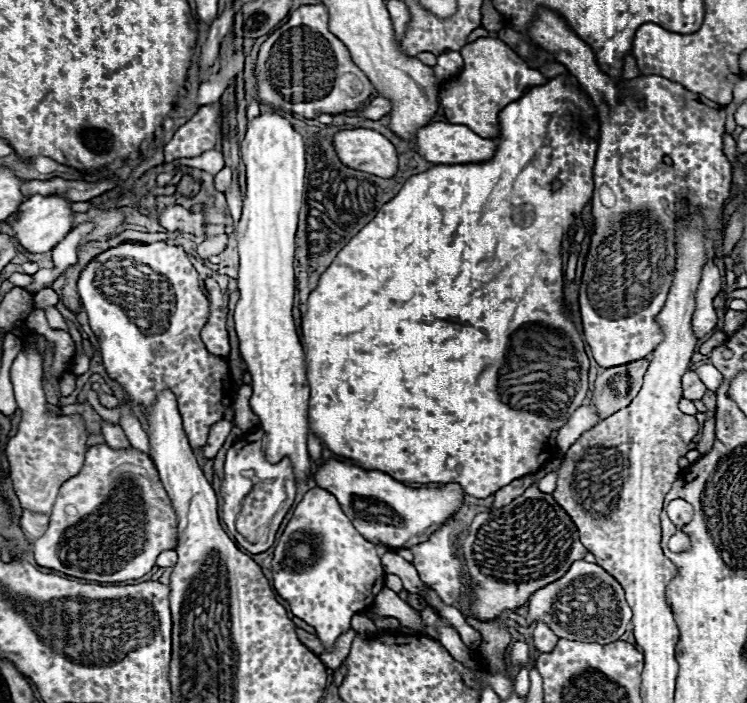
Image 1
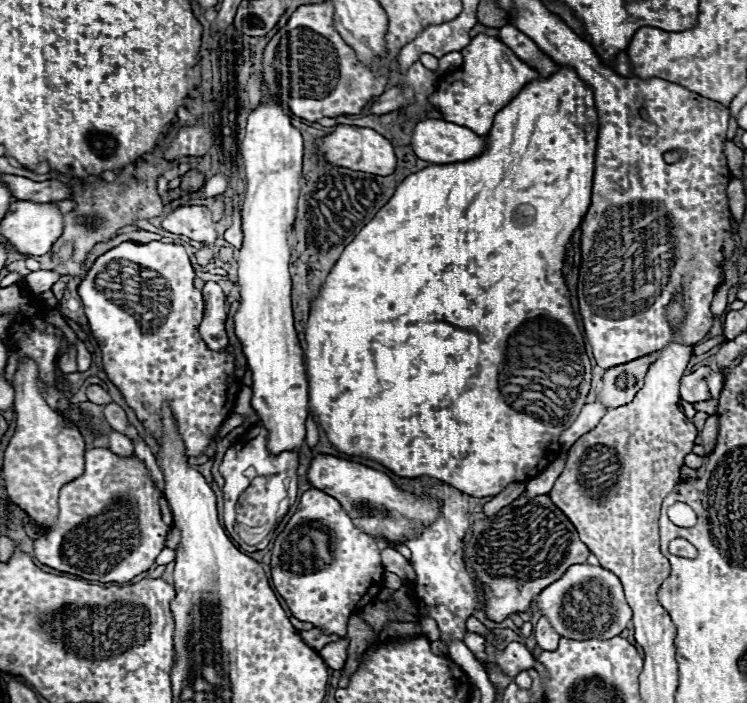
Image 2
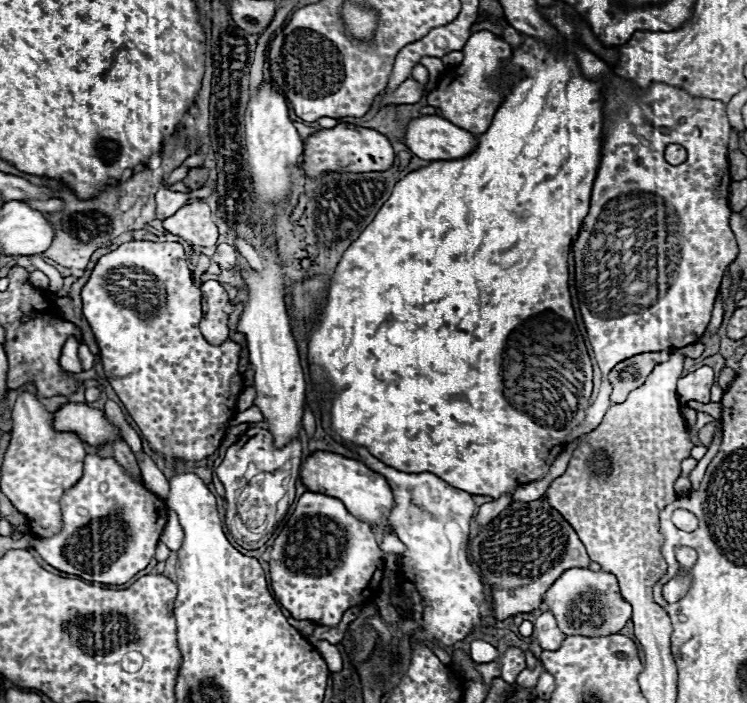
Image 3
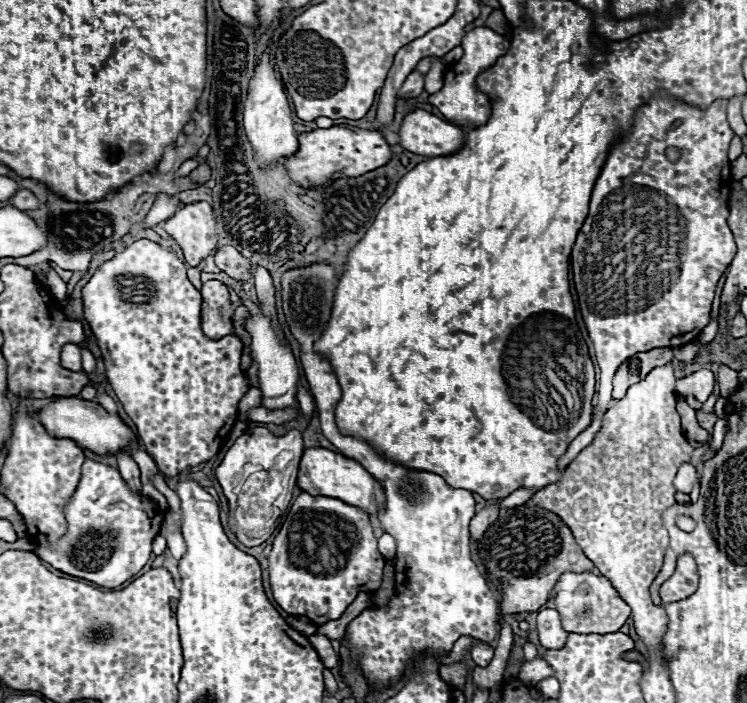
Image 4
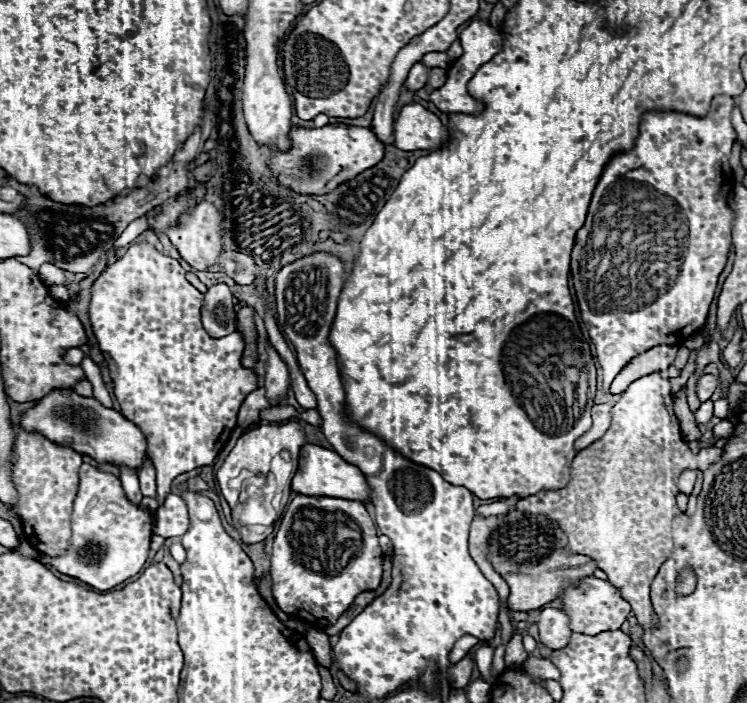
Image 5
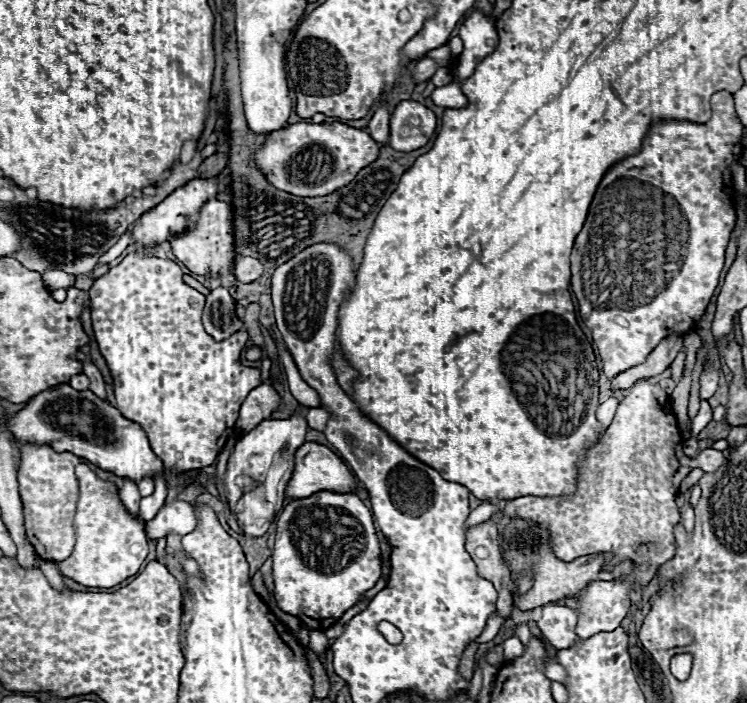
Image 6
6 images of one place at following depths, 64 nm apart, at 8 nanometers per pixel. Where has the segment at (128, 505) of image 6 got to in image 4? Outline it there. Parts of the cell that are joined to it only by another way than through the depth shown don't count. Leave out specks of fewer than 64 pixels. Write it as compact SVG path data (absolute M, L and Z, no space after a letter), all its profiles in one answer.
M118 452L116 458L118 458L118 470L120 470L124 482L128 484L128 488L130 488L132 492L140 494L140 486L142 486L142 484L140 484L138 464L136 464L128 454L124 454L124 452Z

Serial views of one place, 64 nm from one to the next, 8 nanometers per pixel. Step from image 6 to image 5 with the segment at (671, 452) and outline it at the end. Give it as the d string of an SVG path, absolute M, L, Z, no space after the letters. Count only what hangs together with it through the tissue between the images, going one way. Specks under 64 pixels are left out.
M660 372L644 376L628 386L620 402L612 408L612 424L608 432L580 450L576 460L572 460L572 480L568 488L560 492L538 492L534 496L520 498L516 510L528 512L534 516L546 516L554 520L560 530L566 534L566 550L572 554L592 556L598 568L608 574L608 580L622 590L622 596L630 602L642 628L654 624L654 610L650 604L650 584L664 560L672 552L670 524L680 514L676 506L678 494L678 476L688 469L706 470L711 464L719 461L722 450L711 446L692 454L678 426L678 418L672 412L672 394L668 378L662 378Z

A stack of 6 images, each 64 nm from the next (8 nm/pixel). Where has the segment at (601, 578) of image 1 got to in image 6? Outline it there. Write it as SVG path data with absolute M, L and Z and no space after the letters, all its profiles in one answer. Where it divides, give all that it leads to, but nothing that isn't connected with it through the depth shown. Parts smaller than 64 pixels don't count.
M596 580L580 592L576 596L580 612L576 634L586 640L596 632L618 628L632 606L628 596L632 586L628 580Z

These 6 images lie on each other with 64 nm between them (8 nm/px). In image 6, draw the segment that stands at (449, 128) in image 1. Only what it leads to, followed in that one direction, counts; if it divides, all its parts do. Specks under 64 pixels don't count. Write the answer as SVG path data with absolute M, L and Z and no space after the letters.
M402 100L390 114L390 146L400 148L400 152L412 152L412 148L422 148L428 144L436 130L436 116L430 108L414 100Z

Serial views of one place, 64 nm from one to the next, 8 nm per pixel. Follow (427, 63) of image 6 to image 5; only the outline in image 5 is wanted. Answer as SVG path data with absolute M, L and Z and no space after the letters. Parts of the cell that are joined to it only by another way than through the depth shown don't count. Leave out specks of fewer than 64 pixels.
M414 64L412 66L412 70L410 70L410 74L408 74L408 80L406 80L406 86L408 86L408 90L420 90L426 82L428 82L428 76L430 76L430 70L432 68L428 68L428 66L424 66L424 64Z

